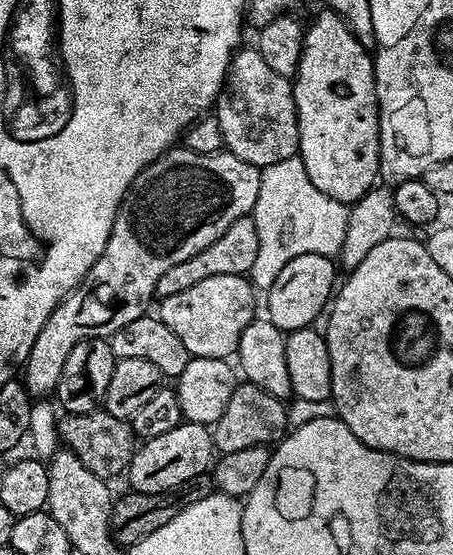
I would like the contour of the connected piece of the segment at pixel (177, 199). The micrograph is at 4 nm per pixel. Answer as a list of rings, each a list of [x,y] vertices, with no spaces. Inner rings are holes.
[[[171,147],[152,164],[146,165],[144,171],[136,175],[126,192],[126,198],[120,203],[110,238],[100,259],[96,259],[88,275],[58,304],[56,311],[48,315],[44,327],[40,327],[40,335],[36,335],[36,343],[32,343],[32,351],[24,366],[24,384],[31,398],[46,397],[49,393],[51,396],[57,390],[64,359],[68,359],[68,351],[72,351],[76,343],[89,337],[109,339],[116,331],[120,331],[120,327],[132,323],[132,319],[143,317],[147,312],[146,304],[154,297],[156,283],[160,283],[160,275],[164,275],[168,267],[176,267],[176,263],[192,259],[196,251],[212,247],[212,243],[216,243],[216,239],[220,239],[220,235],[224,235],[224,231],[228,231],[236,219],[251,216],[260,195],[261,178],[261,169],[225,151],[200,155],[185,147]]]

